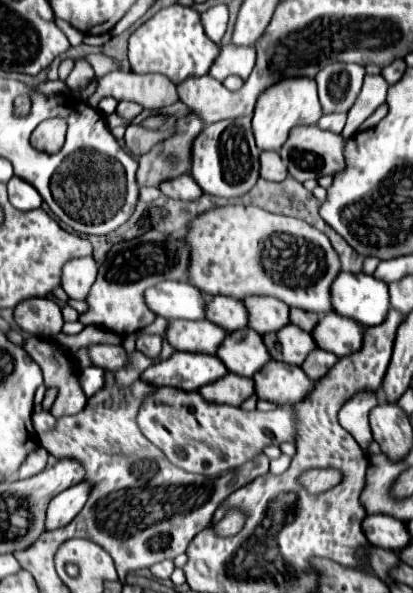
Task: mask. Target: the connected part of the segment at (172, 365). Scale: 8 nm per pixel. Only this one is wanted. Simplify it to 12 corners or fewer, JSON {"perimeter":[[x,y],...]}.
{"perimeter":[[175,352],[141,380],[191,392],[229,370],[217,356]]}

